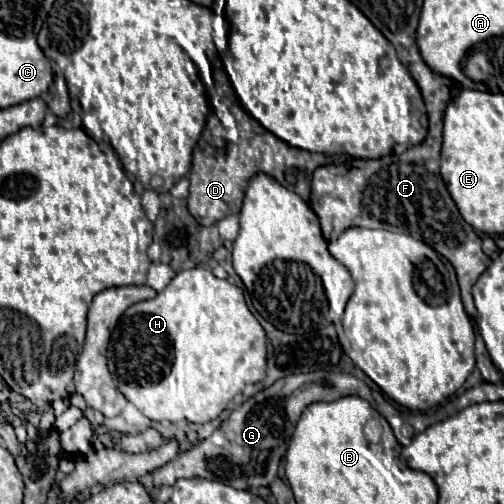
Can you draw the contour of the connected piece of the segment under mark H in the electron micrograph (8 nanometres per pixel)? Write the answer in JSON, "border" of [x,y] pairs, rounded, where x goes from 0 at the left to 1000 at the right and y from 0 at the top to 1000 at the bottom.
{"border":[[[379,532],[351,540],[339,563],[308,591],[272,599],[244,619],[220,663],[212,714],[236,778],[292,829],[407,841],[427,833],[490,762],[526,750],[530,671],[522,647],[490,611],[478,571],[423,548],[415,532]]]}

